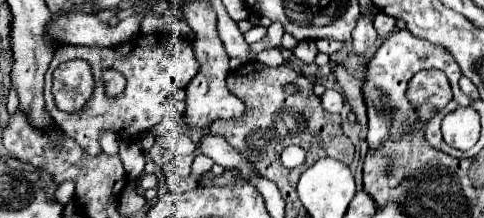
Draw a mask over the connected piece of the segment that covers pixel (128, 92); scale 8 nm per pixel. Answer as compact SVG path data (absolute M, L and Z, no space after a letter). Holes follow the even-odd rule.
M139 33L132 41L122 43L118 47L70 47L64 45L56 51L48 71L46 71L46 85L44 85L44 99L46 109L52 115L52 119L58 123L58 127L76 139L76 143L90 155L100 153L98 145L98 131L100 129L112 129L114 133L120 133L124 139L130 139L142 131L148 131L152 125L160 123L164 115L168 115L174 109L174 93L176 89L186 89L186 85L196 75L196 59L192 53L192 43L184 39L172 39L160 33ZM72 59L84 59L90 63L94 71L94 95L90 97L90 103L78 113L68 115L60 111L54 105L50 87L52 87L52 71ZM102 69L116 69L126 77L126 89L118 97L106 97L104 85L102 85ZM174 89L174 91L172 91ZM142 129L142 131L140 131Z

